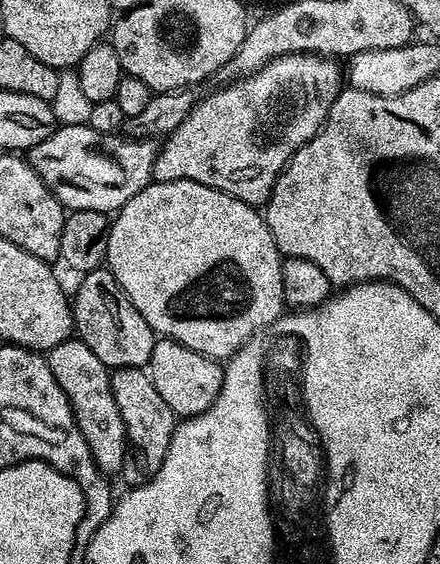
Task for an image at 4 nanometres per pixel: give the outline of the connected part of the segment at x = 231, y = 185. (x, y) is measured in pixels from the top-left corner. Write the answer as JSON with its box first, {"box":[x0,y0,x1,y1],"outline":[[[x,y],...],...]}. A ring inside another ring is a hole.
{"box":[152,54,341,207],"outline":[[[286,54],[252,74],[220,85],[220,90],[213,91],[208,98],[200,97],[189,116],[159,146],[157,160],[153,160],[152,179],[156,182],[193,180],[250,206],[262,207],[288,160],[322,128],[327,109],[341,89],[341,66],[335,62],[338,61],[318,54]]]}

